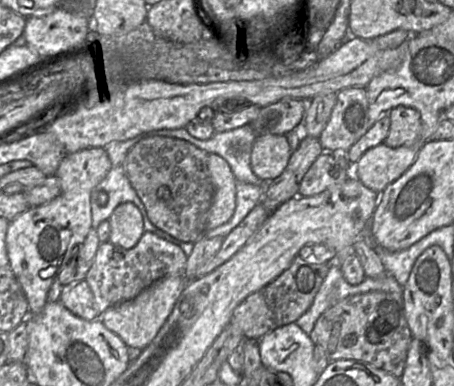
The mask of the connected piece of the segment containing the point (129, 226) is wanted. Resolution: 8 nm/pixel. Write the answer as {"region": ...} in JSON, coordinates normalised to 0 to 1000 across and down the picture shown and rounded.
{"region":[[[289,523],[260,531],[236,573],[242,583],[238,627],[273,645],[295,640],[317,604],[311,552]]]}

